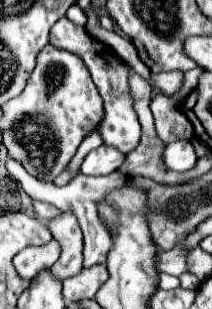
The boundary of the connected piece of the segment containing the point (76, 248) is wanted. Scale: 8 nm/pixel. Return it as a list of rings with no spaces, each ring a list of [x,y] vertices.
[[[73,214],[49,220],[49,232],[61,246],[61,256],[53,264],[53,274],[61,280],[75,276],[83,268],[83,236]]]

